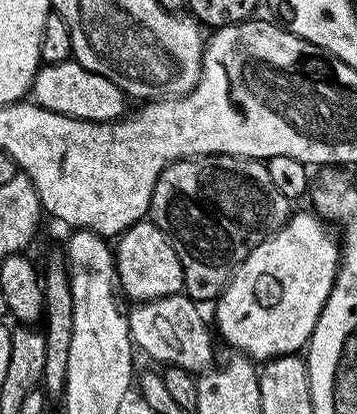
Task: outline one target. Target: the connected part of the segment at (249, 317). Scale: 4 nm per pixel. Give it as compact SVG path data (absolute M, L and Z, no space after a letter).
M296 211L283 227L265 242L257 245L239 263L239 267L231 275L231 281L213 304L215 308L213 324L218 335L220 332L235 347L232 349L236 353L255 362L266 362L278 356L290 356L306 349L307 342L317 326L317 318L333 290L333 282L339 272L341 248L336 237L334 240L327 233L328 225L314 211L298 212Z

